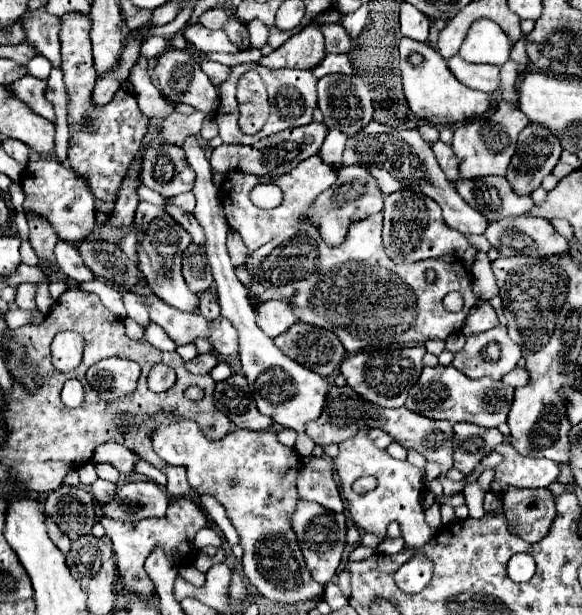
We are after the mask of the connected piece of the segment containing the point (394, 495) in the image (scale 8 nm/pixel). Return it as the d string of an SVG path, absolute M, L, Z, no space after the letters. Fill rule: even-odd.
M360 427L356 437L348 439L346 443L340 443L340 455L334 461L336 473L340 475L340 487L342 495L348 501L350 517L358 527L362 527L366 533L378 535L382 540L386 538L387 528L392 521L400 523L402 537L406 541L406 547L414 547L414 577L396 577L396 585L406 593L418 593L422 591L428 581L432 579L432 563L422 553L422 547L432 539L432 529L424 519L424 509L420 505L420 489L424 485L424 469L418 469L410 465L406 459L394 459L388 455L386 449L378 449L374 441L368 437L368 427ZM372 475L376 477L378 485L374 491L368 491L364 495L356 495L352 491L352 483L358 477Z

